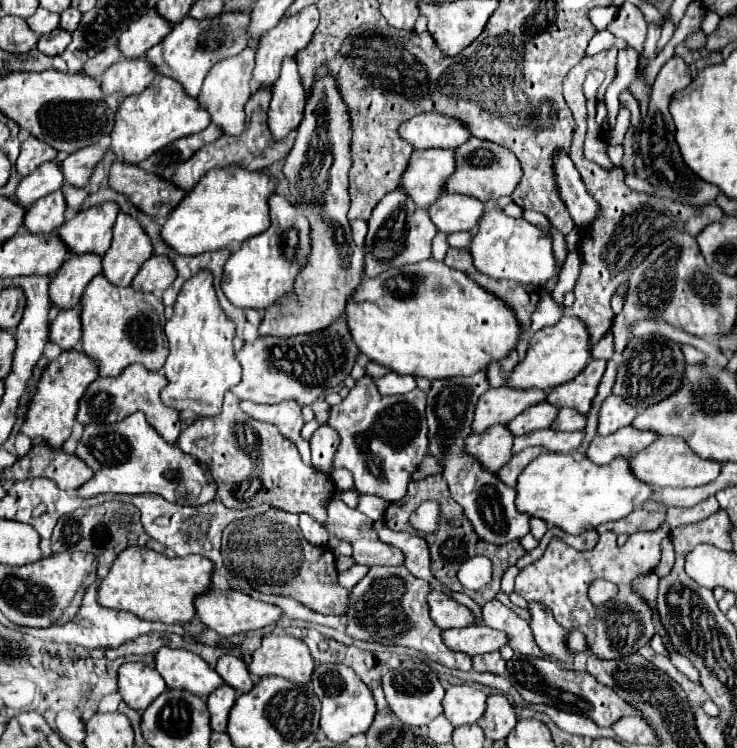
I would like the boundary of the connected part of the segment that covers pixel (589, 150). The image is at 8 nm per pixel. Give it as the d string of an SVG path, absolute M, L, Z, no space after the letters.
M591 107L591 127L587 129L587 139L584 142L584 156L593 163L597 163L603 169L611 169L611 161L607 159L607 143L603 141L603 137L599 135L596 124L596 107Z

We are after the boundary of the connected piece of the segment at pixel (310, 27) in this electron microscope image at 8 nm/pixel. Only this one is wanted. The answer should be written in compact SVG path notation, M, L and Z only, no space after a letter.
M307 7L303 9L299 15L291 17L291 19L281 19L281 23L277 27L273 27L271 33L267 33L259 43L257 43L257 53L255 53L255 69L253 69L253 91L261 89L261 87L273 87L275 81L279 79L279 69L285 57L295 57L301 49L305 49L313 37L313 31L319 23L319 11L315 11L315 7Z

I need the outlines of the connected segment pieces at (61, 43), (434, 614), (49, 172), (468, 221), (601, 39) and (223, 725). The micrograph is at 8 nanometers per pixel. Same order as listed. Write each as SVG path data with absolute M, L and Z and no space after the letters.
M59 29L51 35L41 35L37 49L45 55L61 55L69 43L71 43L71 35L63 29Z
M431 591L431 595L427 595L427 603L429 603L429 617L441 629L469 627L471 623L477 621L465 605L459 605L457 601L445 597L439 591Z
M55 161L43 163L35 173L25 175L17 189L15 189L15 201L21 207L31 207L35 201L51 195L53 191L63 187L63 173L59 171L59 165Z
M441 193L439 199L427 207L427 213L441 233L475 231L479 215L483 215L483 203L465 195Z
M602 30L595 34L595 36L589 41L586 56L592 56L603 50L616 47L617 49L625 49L627 43L621 38L615 37L608 30Z
M229 685L217 687L207 697L207 707L211 713L211 729L213 731L227 731L227 715L237 699L237 691Z

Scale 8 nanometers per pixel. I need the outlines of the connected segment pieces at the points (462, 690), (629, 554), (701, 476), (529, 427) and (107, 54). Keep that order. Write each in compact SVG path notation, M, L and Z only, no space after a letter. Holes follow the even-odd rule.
M451 685L443 699L443 713L455 727L477 723L485 713L485 699L487 695L477 687Z
M709 497L691 509L671 507L667 509L665 523L657 531L635 533L623 547L617 545L615 533L603 533L599 537L599 543L591 551L577 551L555 537L551 539L549 547L545 549L539 561L519 571L519 575L515 577L515 593L527 601L547 605L561 627L567 627L569 631L583 631L587 635L589 649L593 655L599 655L601 659L617 659L623 655L631 655L643 645L647 645L657 633L653 623L653 609L633 589L633 581L655 571L661 559L661 541L671 529L687 523L699 523L717 511L719 503L715 497ZM595 579L611 579L611 583L615 583L619 589L617 595L601 607L593 605L587 595L589 585Z
M655 439L647 449L629 459L629 467L639 481L651 487L701 487L711 483L721 471L719 463L699 459L681 439Z
M537 403L525 409L521 415L517 415L511 423L507 423L507 429L515 437L531 433L531 431L539 431L539 429L549 429L555 415L557 415L555 407L551 407L549 403Z
M107 47L103 49L101 53L97 53L93 59L89 59L85 65L83 65L83 71L85 75L93 77L93 79L99 79L99 75L103 75L103 71L107 67L111 67L115 61L119 61L121 55L119 55L119 49L117 47Z

